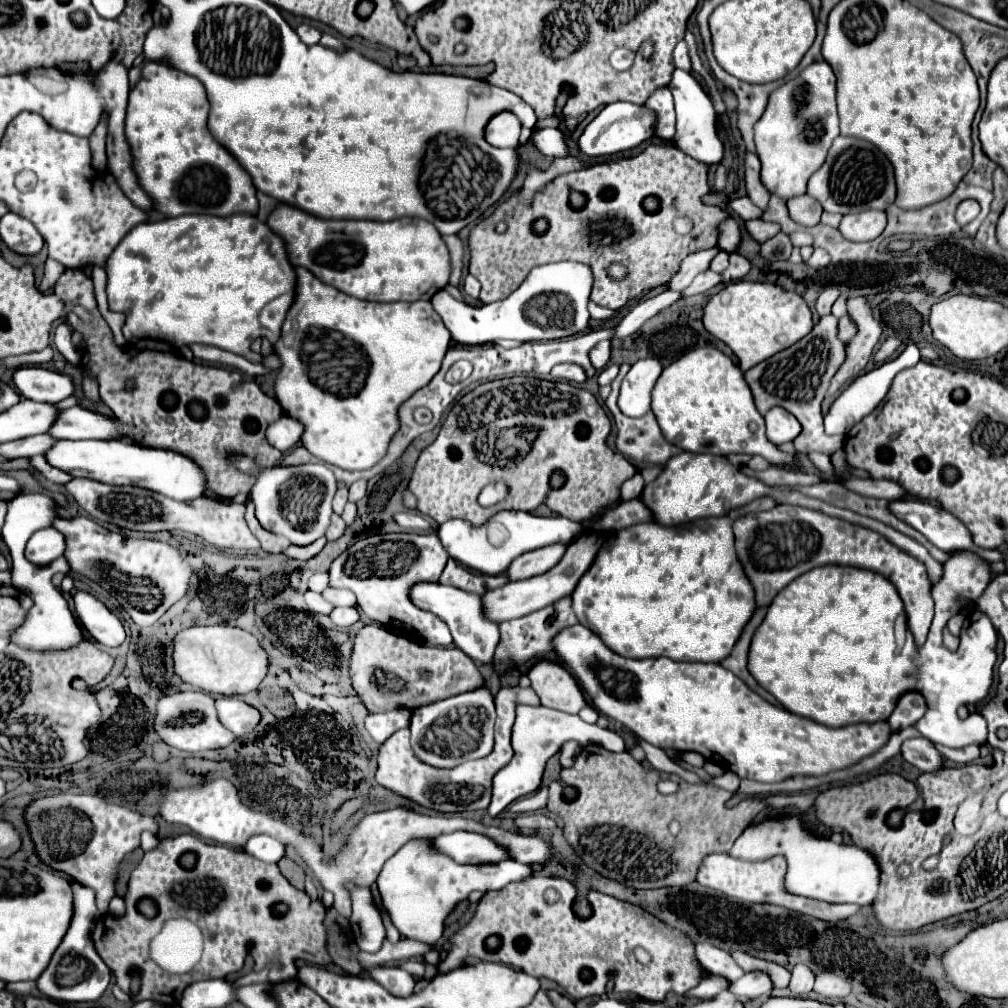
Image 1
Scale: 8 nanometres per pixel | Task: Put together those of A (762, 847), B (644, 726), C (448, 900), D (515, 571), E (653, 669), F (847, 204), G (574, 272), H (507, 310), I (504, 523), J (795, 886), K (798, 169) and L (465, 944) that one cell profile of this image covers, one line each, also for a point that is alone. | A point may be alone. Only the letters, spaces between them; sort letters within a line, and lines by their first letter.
A J
B E
C
D
F
G H
I
K
L

